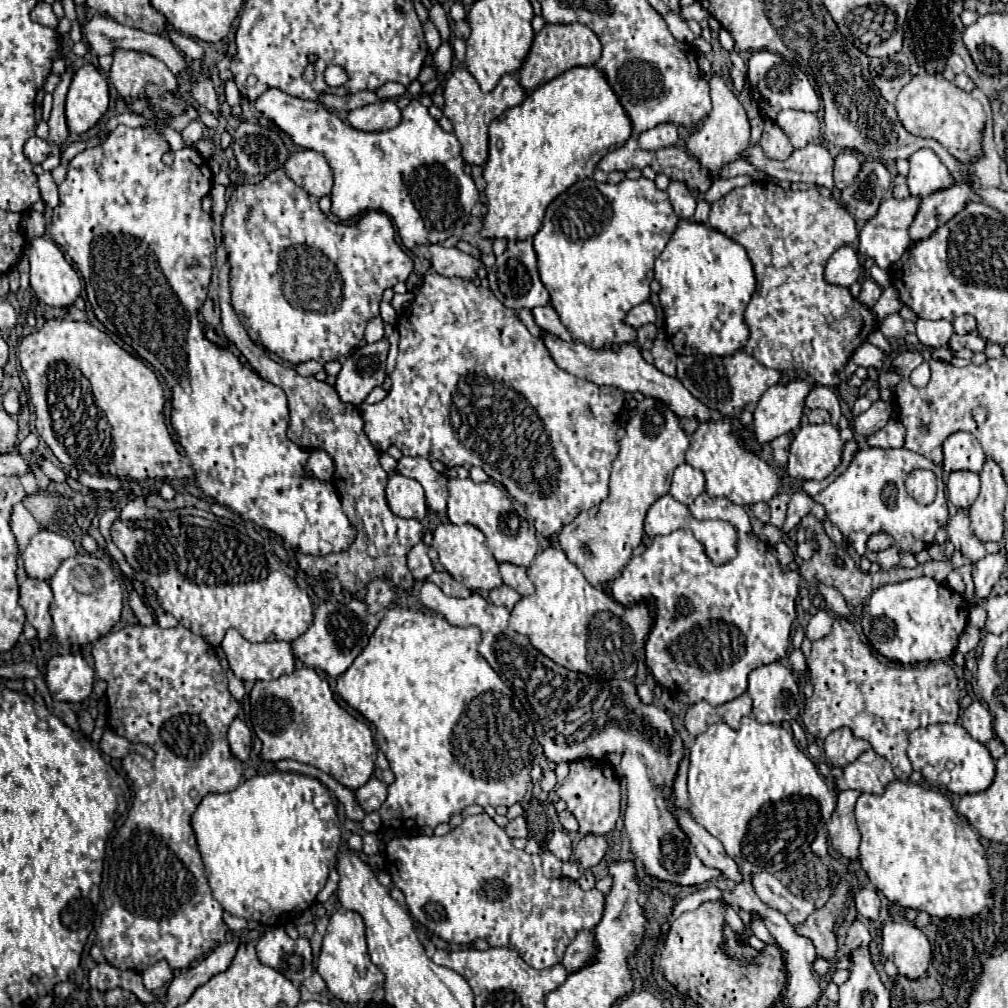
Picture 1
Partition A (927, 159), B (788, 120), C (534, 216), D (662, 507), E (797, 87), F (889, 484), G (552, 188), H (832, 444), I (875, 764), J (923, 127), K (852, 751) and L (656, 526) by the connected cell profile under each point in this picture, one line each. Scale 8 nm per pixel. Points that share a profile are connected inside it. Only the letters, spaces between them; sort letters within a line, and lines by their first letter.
A
B
C G
D L
E
F
H
I
J
K

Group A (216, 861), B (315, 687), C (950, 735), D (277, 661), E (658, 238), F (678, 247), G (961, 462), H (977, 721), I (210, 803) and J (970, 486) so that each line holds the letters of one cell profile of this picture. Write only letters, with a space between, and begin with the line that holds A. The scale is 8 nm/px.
A I
B
C
D
E
F
G
H
J

